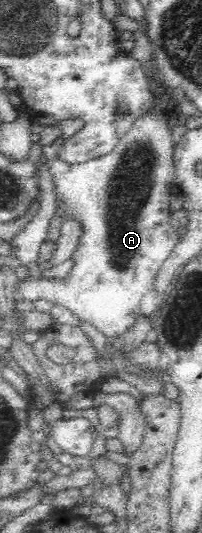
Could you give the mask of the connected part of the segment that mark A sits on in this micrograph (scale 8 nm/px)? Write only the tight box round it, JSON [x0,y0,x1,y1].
[18,108,180,339]

